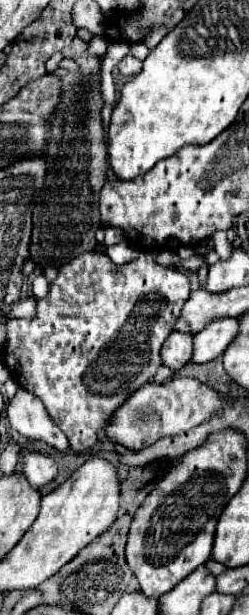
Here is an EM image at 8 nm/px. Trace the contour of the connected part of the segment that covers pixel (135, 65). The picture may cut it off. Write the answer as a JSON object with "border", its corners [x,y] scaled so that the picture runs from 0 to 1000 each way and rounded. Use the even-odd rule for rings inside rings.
{"border":[[[506,88],[482,104],[474,104],[474,114],[498,120],[498,124],[546,124],[562,114],[570,114],[570,101],[554,94],[538,94],[530,88]]]}

